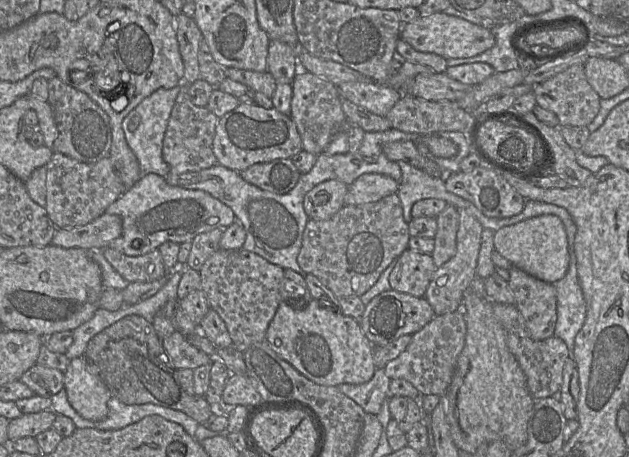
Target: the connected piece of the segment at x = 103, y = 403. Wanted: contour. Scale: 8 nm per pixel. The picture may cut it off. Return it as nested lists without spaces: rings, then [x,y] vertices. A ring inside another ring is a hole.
[[[85,357],[70,360],[64,390],[73,409],[84,419],[102,421],[108,414],[111,391]]]

